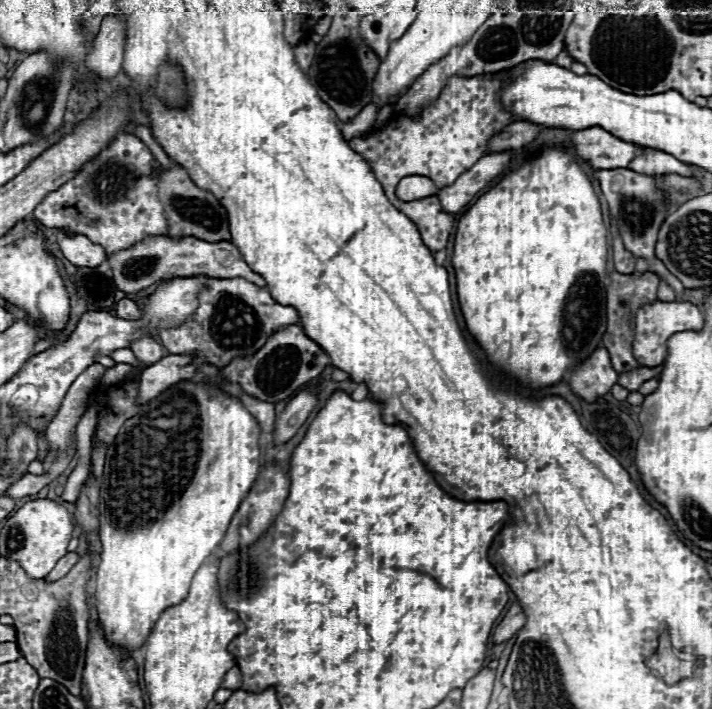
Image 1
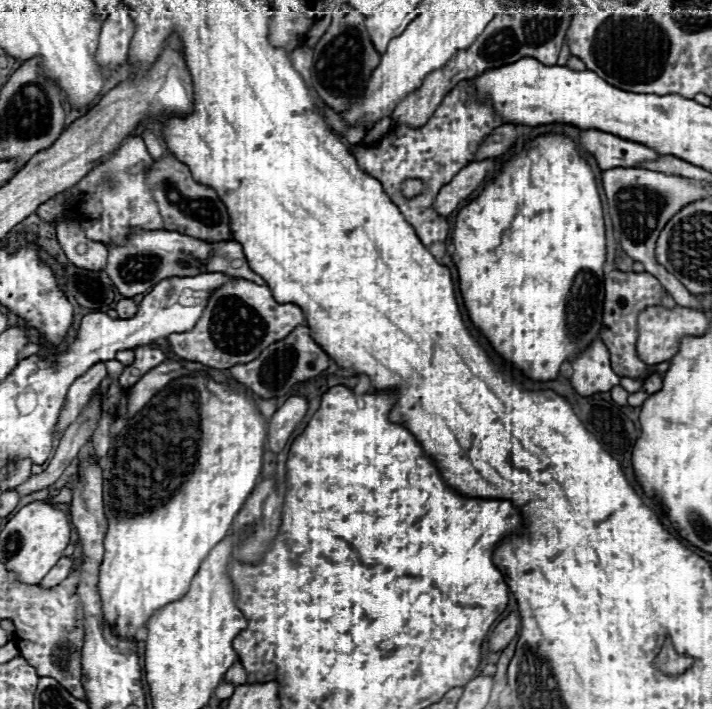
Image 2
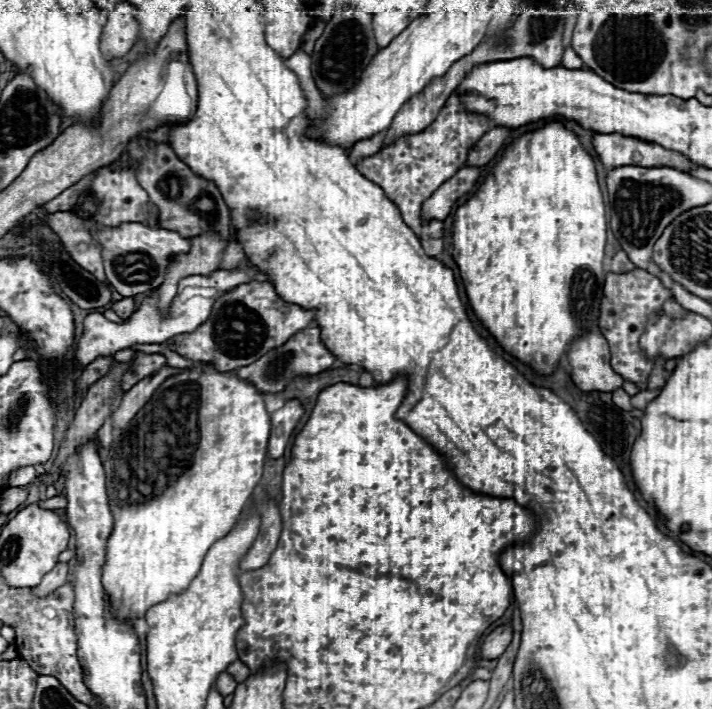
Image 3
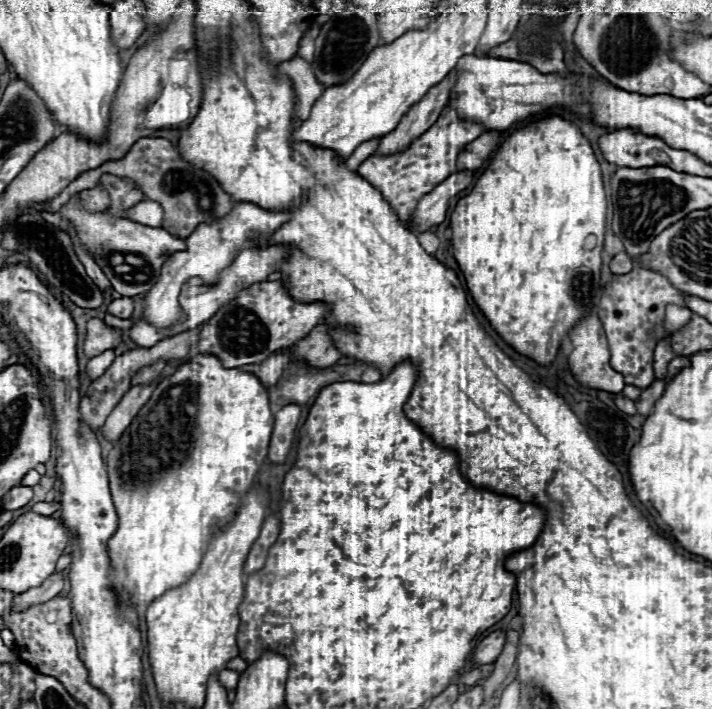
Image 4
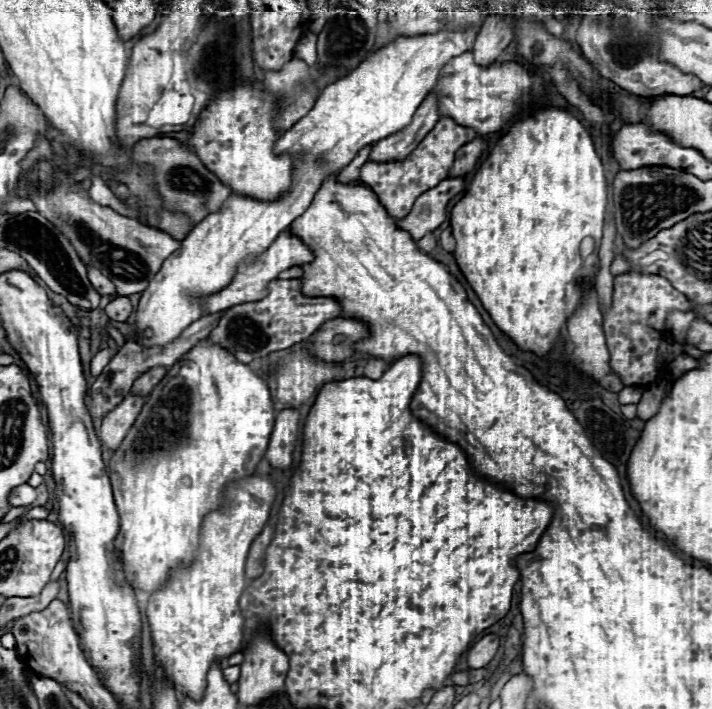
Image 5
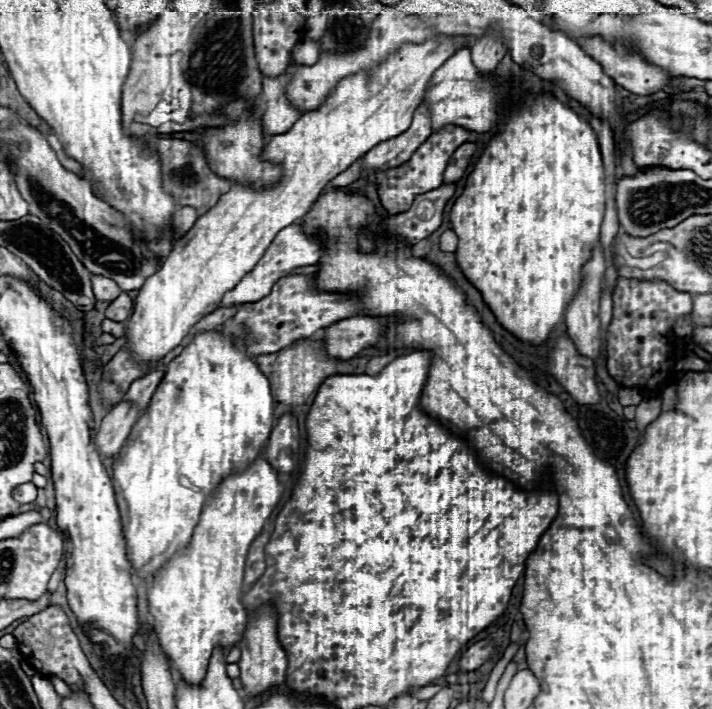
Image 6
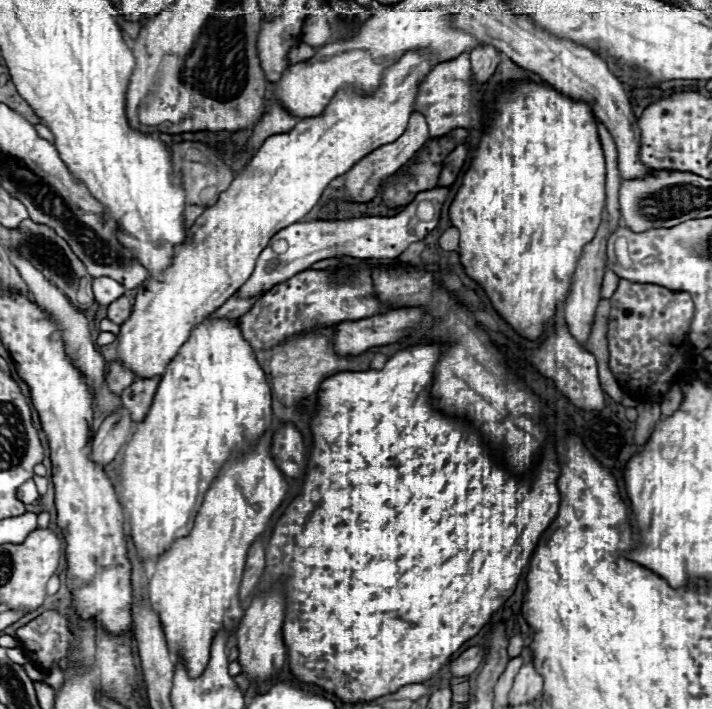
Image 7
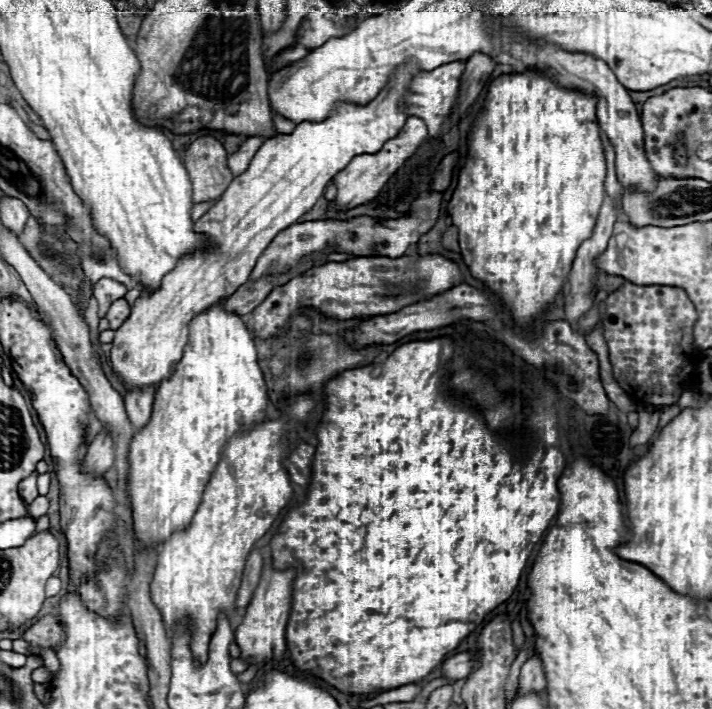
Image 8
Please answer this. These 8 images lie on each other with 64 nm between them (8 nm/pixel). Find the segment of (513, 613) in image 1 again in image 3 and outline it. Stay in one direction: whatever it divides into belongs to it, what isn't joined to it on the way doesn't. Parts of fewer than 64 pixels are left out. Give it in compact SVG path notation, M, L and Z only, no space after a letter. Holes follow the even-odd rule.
M510 624L498 626L496 630L492 630L484 638L482 648L480 648L480 658L484 658L484 660L498 658L506 650L506 646L510 644L510 640L512 640L512 628L510 628Z

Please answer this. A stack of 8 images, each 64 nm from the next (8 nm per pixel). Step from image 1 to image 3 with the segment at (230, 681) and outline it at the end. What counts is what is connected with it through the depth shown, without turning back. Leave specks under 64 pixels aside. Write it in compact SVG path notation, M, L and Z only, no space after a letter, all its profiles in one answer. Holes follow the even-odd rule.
M236 660L236 662L232 662L230 666L228 666L228 672L238 680L238 682L242 682L242 680L246 680L248 676L250 676L250 670L248 670L248 666L244 664L244 662L240 662L240 660Z

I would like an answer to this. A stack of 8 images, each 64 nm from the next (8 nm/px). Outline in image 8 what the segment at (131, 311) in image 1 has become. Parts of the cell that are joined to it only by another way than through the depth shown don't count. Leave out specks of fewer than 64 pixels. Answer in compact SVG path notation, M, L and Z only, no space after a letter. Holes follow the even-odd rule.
M122 298L122 300L116 300L116 302L110 306L108 314L106 314L106 318L108 318L108 322L110 322L110 330L118 330L128 316L130 316L130 304L128 304L124 298Z

